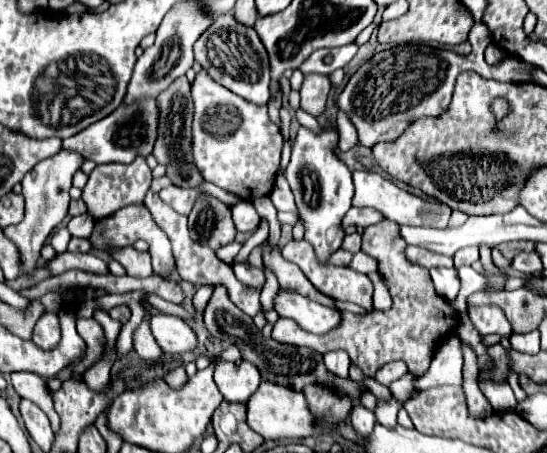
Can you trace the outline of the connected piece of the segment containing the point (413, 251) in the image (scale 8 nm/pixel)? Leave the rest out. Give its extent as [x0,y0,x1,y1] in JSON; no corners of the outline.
[406,246,453,270]

